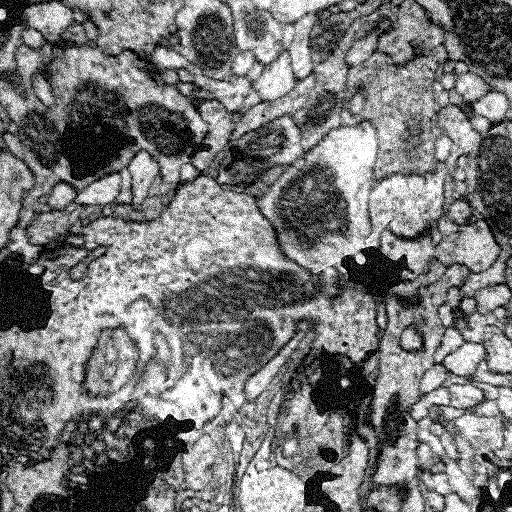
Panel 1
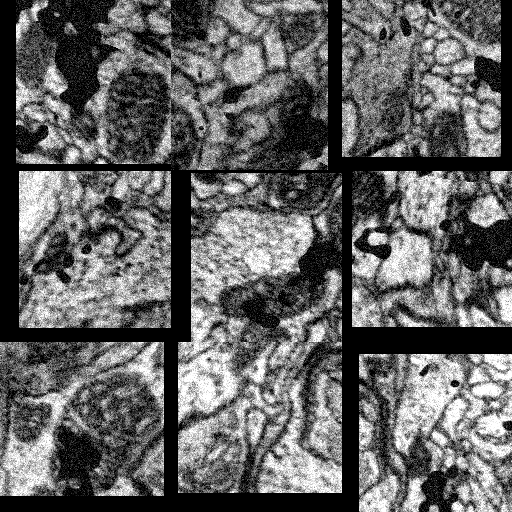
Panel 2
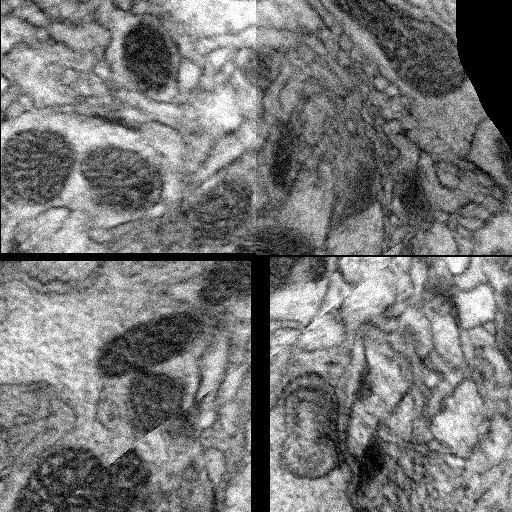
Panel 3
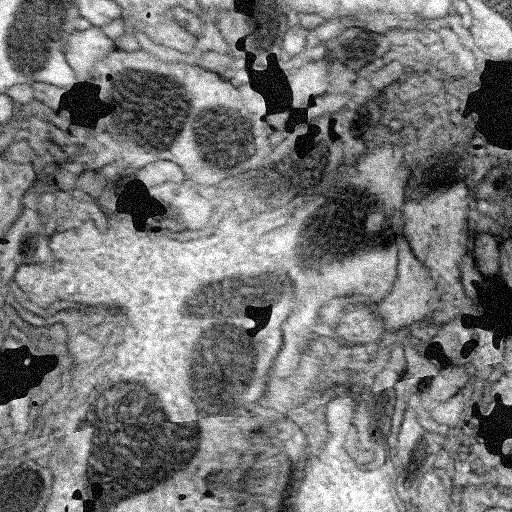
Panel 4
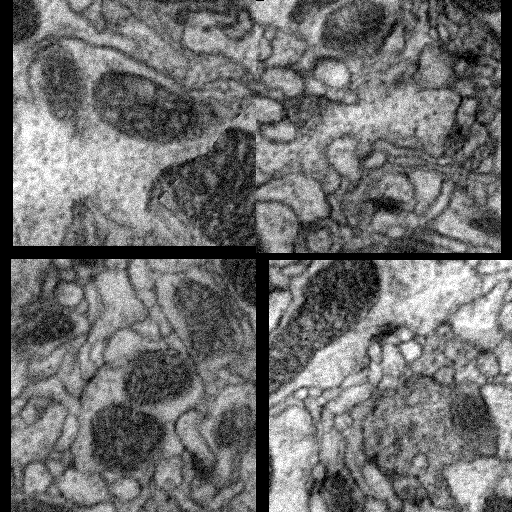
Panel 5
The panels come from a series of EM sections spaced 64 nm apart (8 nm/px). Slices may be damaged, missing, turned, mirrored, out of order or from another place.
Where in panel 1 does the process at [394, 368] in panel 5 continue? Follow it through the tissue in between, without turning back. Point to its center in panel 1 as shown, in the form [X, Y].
[471, 86]

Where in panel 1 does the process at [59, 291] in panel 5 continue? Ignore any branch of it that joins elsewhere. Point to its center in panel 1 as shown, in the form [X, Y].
[244, 61]

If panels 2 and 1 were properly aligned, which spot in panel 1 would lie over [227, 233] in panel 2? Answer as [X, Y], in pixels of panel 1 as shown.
[176, 223]

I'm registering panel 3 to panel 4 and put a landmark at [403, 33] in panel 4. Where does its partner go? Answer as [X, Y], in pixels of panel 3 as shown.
[286, 52]

